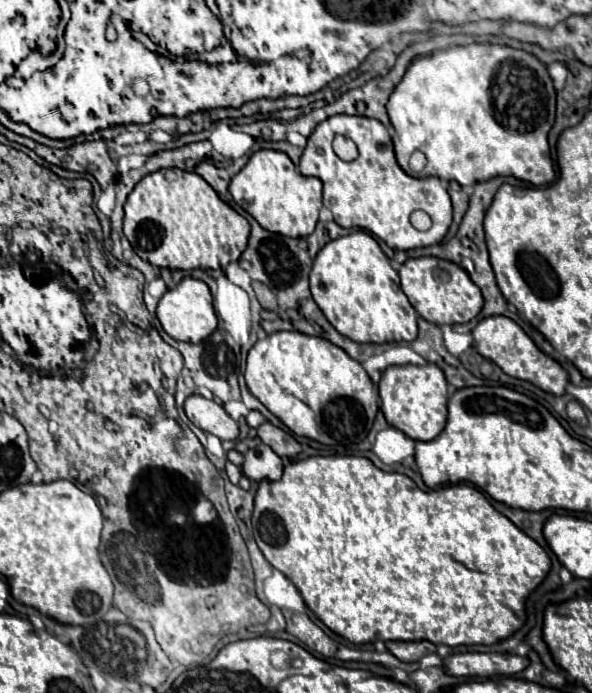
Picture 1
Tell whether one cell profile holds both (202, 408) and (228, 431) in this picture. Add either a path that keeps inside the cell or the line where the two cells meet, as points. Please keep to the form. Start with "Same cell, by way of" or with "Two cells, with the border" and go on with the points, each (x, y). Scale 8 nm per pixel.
Same cell, by way of (216, 419)

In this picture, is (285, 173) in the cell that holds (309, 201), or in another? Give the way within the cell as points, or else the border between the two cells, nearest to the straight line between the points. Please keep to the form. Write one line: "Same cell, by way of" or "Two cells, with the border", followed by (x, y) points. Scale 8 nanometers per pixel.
Same cell, by way of (297, 188)

